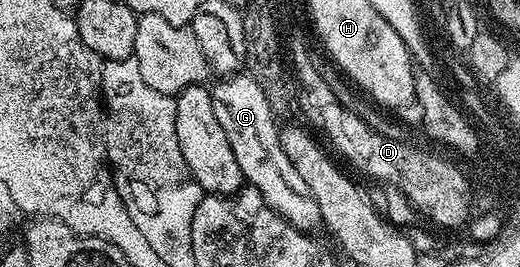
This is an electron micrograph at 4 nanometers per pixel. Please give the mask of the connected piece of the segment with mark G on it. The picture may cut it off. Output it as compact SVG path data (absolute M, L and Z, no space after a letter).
M240 71L216 82L216 85L210 86L213 115L217 115L217 123L221 123L225 139L229 139L229 147L233 147L233 156L237 158L237 167L241 167L244 182L250 188L261 191L268 207L274 213L280 213L293 227L304 231L320 228L323 225L321 211L305 179L297 175L289 155L285 155L281 147L280 126L269 107L269 99L265 99L265 91L261 91L259 84L247 71Z

